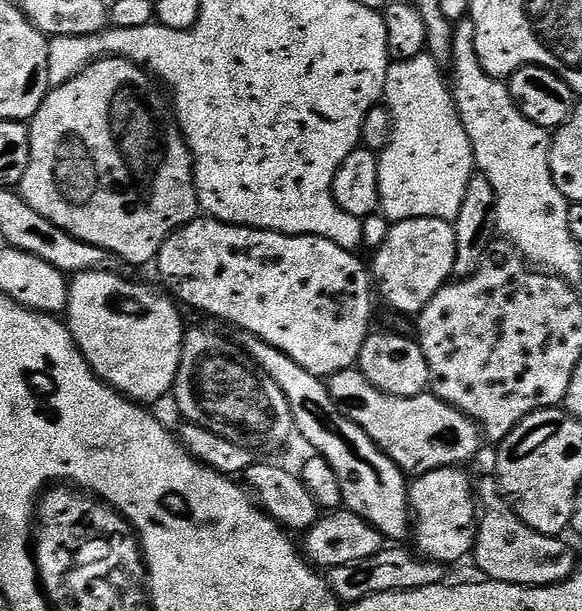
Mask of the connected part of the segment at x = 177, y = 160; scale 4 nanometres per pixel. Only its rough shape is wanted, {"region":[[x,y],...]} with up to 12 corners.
{"region":[[97,59],[30,120],[18,193],[128,263],[201,214],[170,99]]}

